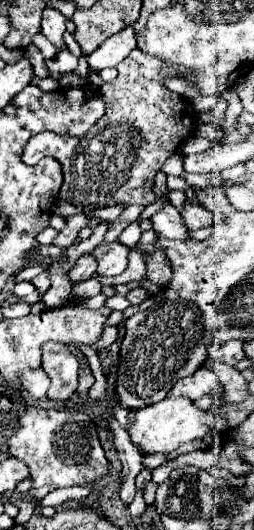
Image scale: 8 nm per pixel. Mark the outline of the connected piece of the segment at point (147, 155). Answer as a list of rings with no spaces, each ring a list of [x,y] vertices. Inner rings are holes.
[[[135,48],[119,64],[119,76],[101,86],[101,94],[107,102],[105,116],[81,138],[55,132],[33,136],[25,146],[23,162],[33,166],[43,156],[53,156],[63,166],[65,176],[59,194],[61,200],[85,212],[113,204],[153,204],[157,172],[163,162],[181,148],[181,142],[195,134],[199,118],[193,104],[179,102],[179,94],[171,92],[163,81],[192,74],[182,66],[168,67],[158,57],[145,56],[145,52]]]

